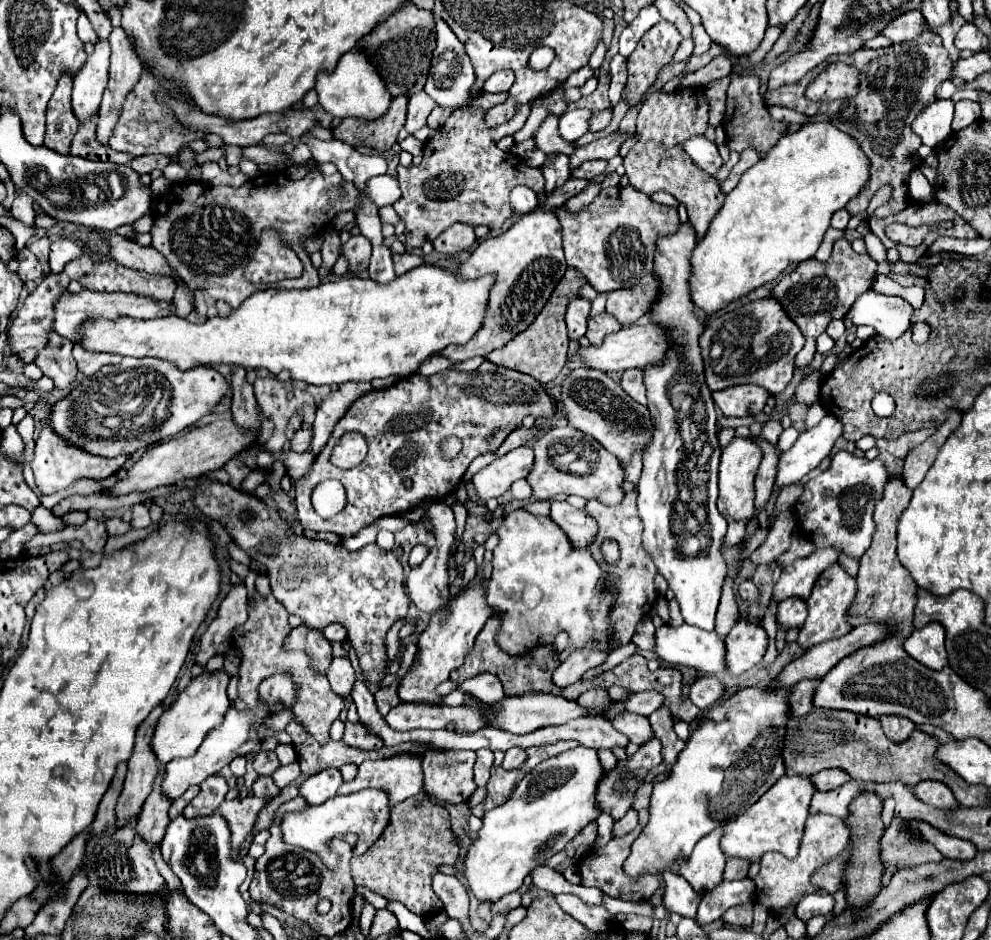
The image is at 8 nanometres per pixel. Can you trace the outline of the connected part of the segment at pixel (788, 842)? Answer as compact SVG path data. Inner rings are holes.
M782 776L746 814L724 824L724 836L720 846L724 854L748 858L756 862L764 852L782 852L794 858L804 836L804 824L810 814L810 800L816 794L816 786L808 776Z

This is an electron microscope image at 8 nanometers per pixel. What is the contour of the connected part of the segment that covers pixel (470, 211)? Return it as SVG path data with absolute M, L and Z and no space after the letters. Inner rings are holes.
M480 92L470 106L458 108L446 124L424 142L424 156L420 166L402 168L398 166L398 182L402 188L402 198L394 204L400 220L406 224L406 244L416 248L426 240L434 240L454 222L466 222L472 226L486 224L488 228L500 228L510 216L512 208L508 194L514 186L530 186L544 196L544 176L540 168L522 166L522 158L504 156L496 143L507 135L513 135L521 129L529 115L528 104L519 105L512 120L498 128L488 128L484 116L488 108L507 100L508 93Z

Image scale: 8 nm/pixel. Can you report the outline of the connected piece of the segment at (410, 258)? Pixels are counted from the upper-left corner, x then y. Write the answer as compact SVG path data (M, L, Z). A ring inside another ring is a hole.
M392 254L392 260L394 260L396 276L402 276L404 272L408 272L424 262L422 256L416 256L416 254Z

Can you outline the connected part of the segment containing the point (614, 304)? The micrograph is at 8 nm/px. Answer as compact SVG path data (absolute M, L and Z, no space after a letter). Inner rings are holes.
M648 274L648 278L640 280L632 288L610 292L606 312L612 314L622 326L630 326L652 310L658 296L660 296L660 280L656 278L656 274Z

